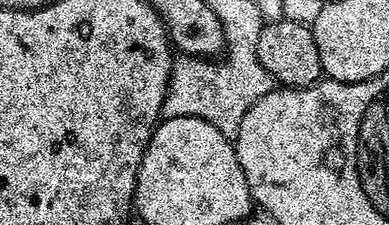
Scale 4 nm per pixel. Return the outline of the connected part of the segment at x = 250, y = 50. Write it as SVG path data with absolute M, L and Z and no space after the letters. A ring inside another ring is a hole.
M224 32L226 55L219 62L199 56L177 55L172 61L172 76L168 80L168 93L164 99L163 119L202 118L210 122L210 126L218 126L224 136L234 138L242 126L246 110L250 110L258 98L274 91L271 74L266 66L262 66L262 62L258 62L259 33Z

